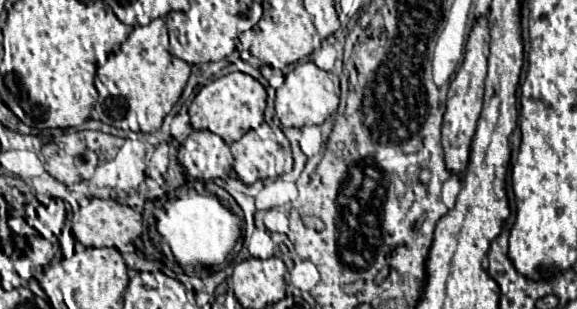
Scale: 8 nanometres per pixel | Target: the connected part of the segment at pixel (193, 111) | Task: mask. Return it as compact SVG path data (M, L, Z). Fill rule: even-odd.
M236 71L202 87L196 99L192 101L192 105L188 107L188 113L190 113L190 123L194 129L208 129L220 135L230 145L238 141L250 129L256 129L264 121L266 103L266 89L254 77Z

